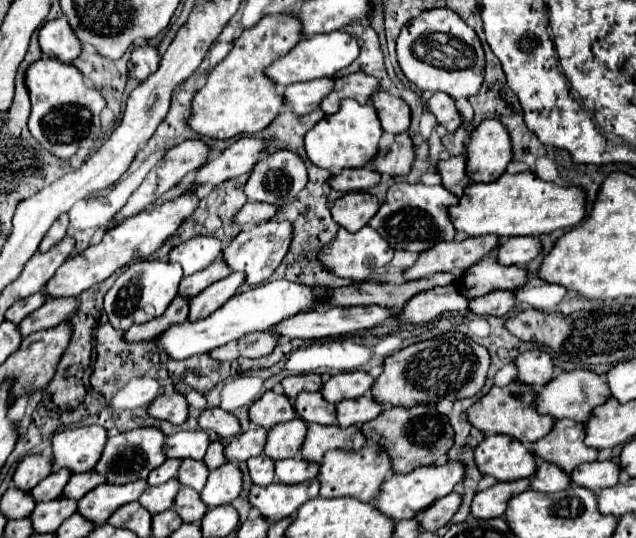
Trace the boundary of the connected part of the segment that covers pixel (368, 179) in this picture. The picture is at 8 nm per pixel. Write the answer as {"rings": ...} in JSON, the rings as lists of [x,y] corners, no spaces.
{"rings":[[[358,167],[358,169],[344,169],[330,177],[328,185],[336,191],[368,191],[370,187],[380,183],[380,173],[372,167]]]}

